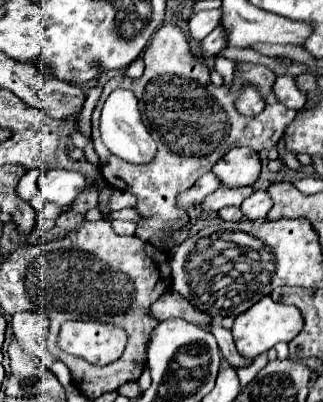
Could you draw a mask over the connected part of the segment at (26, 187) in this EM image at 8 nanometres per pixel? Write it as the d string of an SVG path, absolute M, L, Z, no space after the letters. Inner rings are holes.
M30 169L26 171L26 175L20 179L18 183L18 195L24 199L24 201L32 201L38 193L38 187L36 187L36 179L38 175L42 173L42 169Z

